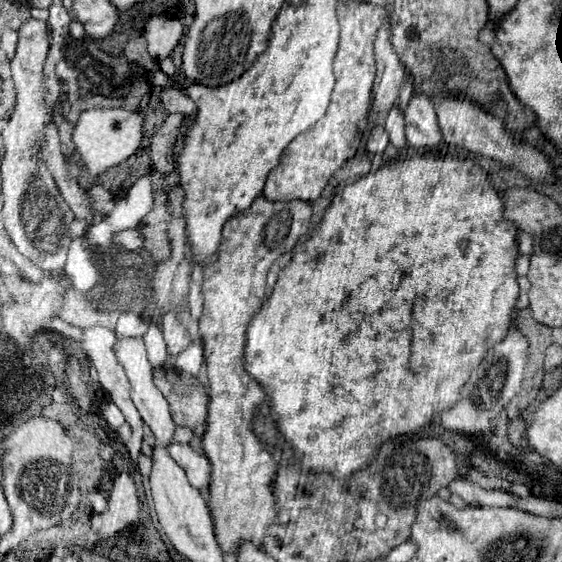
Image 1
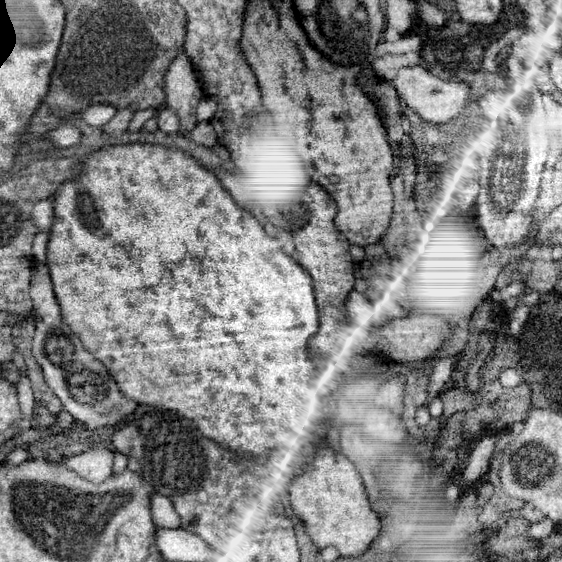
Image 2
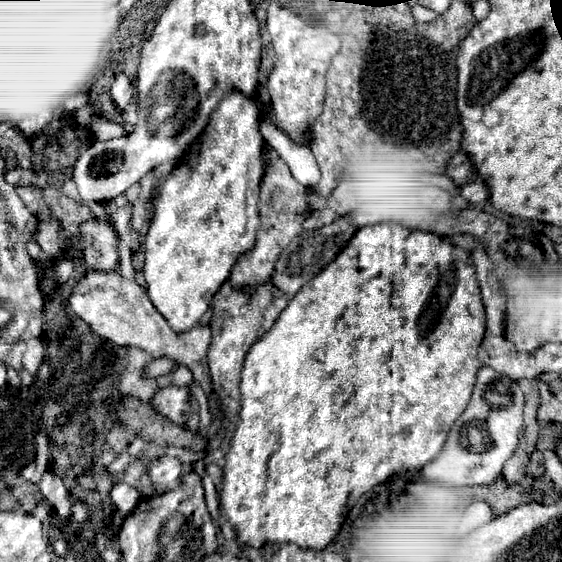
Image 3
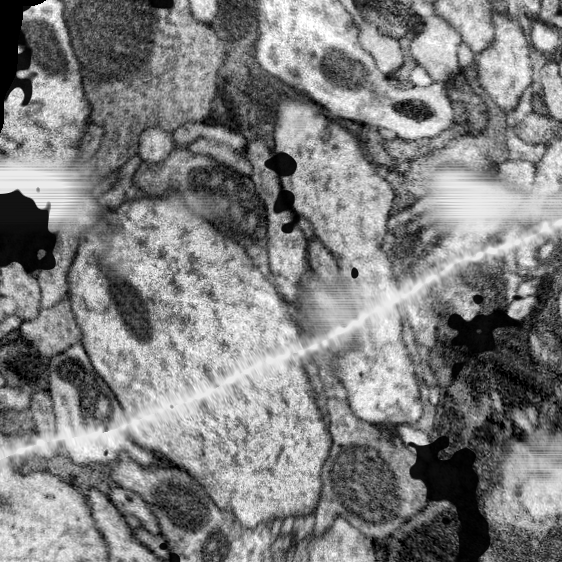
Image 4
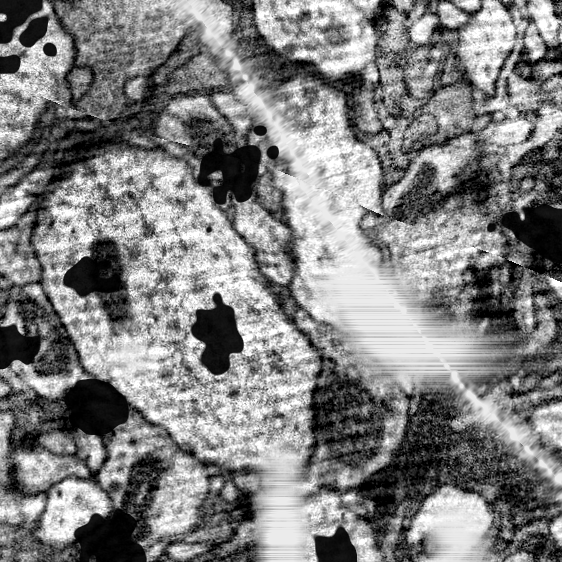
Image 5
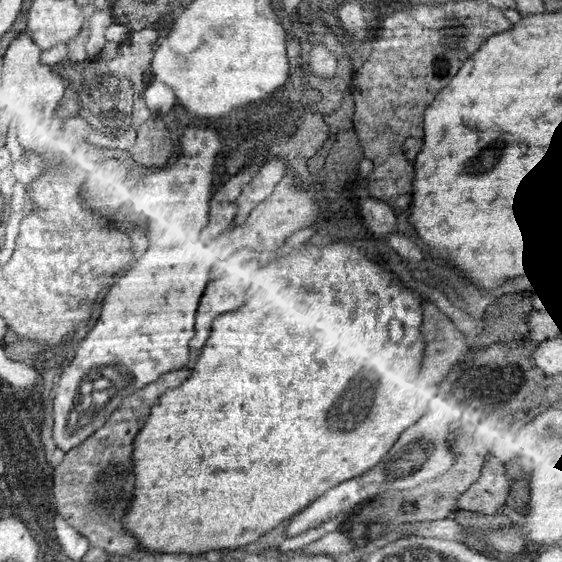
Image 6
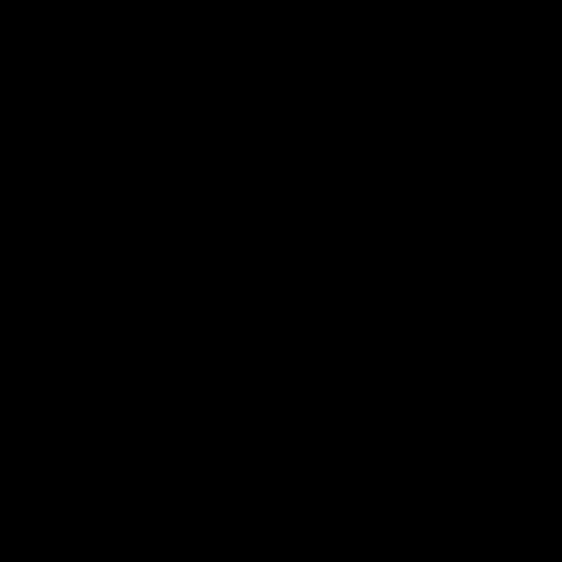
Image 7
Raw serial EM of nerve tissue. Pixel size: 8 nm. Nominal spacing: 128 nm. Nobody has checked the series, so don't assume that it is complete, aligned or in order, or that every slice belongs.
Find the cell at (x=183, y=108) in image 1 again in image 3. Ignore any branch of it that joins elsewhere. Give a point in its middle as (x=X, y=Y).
(x=104, y=131)

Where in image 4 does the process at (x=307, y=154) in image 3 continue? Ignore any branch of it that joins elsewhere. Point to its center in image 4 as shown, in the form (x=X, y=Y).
(x=307, y=39)

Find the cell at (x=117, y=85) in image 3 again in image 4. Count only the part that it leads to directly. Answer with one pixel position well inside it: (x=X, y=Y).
(x=386, y=52)

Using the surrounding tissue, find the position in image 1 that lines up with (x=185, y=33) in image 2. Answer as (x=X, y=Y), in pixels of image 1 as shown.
(x=380, y=50)

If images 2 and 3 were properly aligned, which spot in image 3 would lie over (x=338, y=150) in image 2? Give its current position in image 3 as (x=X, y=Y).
(x=197, y=233)

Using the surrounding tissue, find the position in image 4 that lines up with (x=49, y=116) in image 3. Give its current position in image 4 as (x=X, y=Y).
(x=481, y=62)

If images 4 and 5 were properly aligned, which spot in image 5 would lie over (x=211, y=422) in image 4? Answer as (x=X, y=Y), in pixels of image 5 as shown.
(x=166, y=351)

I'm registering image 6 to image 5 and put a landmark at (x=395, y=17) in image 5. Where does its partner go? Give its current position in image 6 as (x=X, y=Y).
(x=122, y=50)

